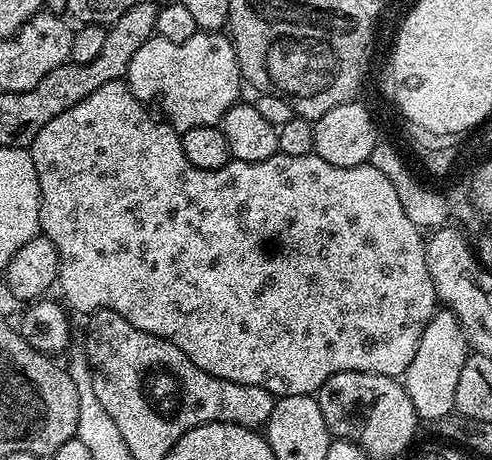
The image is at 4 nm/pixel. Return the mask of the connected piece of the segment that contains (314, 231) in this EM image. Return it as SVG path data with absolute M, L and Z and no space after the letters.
M109 81L109 85L101 85L101 89L93 89L93 93L89 93L89 97L85 97L85 101L77 101L77 105L73 105L73 109L65 109L65 113L53 117L53 121L49 121L49 125L45 125L41 129L41 133L37 133L37 137L31 142L29 150L33 157L33 165L37 169L37 181L39 182L39 229L46 239L53 241L53 245L57 245L57 257L59 258L57 287L58 290L63 290L64 300L62 299L62 302L68 308L71 306L73 310L84 311L84 313L100 311L103 307L113 309L113 313L125 317L125 321L129 321L129 325L137 325L137 329L141 329L145 333L153 333L153 337L161 337L165 341L177 345L177 349L181 349L181 353L185 353L185 357L189 357L189 361L193 361L193 365L197 365L197 369L205 369L205 373L209 373L213 377L221 377L225 381L233 381L241 385L257 385L276 397L315 395L321 389L321 385L325 385L325 381L329 381L329 377L346 371L368 371L374 375L396 377L401 377L406 373L409 369L409 361L413 361L417 341L421 341L421 333L425 333L425 325L429 325L429 321L435 316L437 300L433 289L433 277L429 277L429 269L425 261L427 244L424 232L409 221L408 214L405 213L405 208L401 205L400 198L397 197L389 177L385 173L381 173L381 170L371 167L369 162L356 167L329 165L329 161L325 161L314 153L301 157L277 154L269 157L269 161L257 161L256 163L232 161L216 171L197 169L193 165L189 165L189 161L185 157L185 149L181 149L180 132L166 121L160 121L158 118L155 120L150 113L152 114L145 104L133 94L126 82Z

